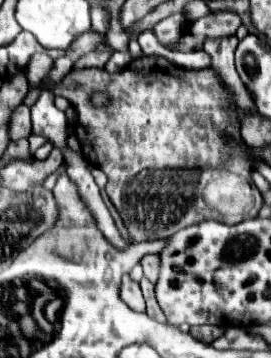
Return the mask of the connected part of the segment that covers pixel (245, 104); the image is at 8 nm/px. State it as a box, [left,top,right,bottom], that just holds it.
[203,36,255,110]

